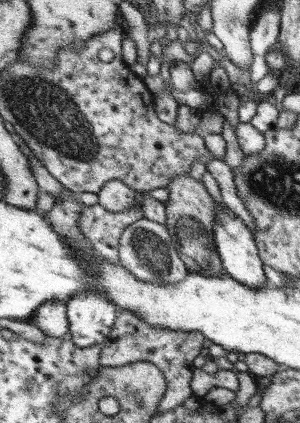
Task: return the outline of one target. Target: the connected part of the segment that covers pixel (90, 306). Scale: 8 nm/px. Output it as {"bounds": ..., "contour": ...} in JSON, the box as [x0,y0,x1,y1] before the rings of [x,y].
{"bounds":[66,290,119,347],"contour":[[[83,290],[66,301],[70,333],[77,347],[91,347],[108,340],[119,307],[101,290]]]}

